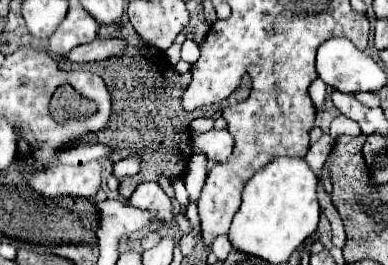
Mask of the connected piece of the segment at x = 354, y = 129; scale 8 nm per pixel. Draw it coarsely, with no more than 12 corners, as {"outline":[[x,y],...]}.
{"outline":[[345,115],[331,123],[331,137],[339,135],[357,137],[361,129]]}

